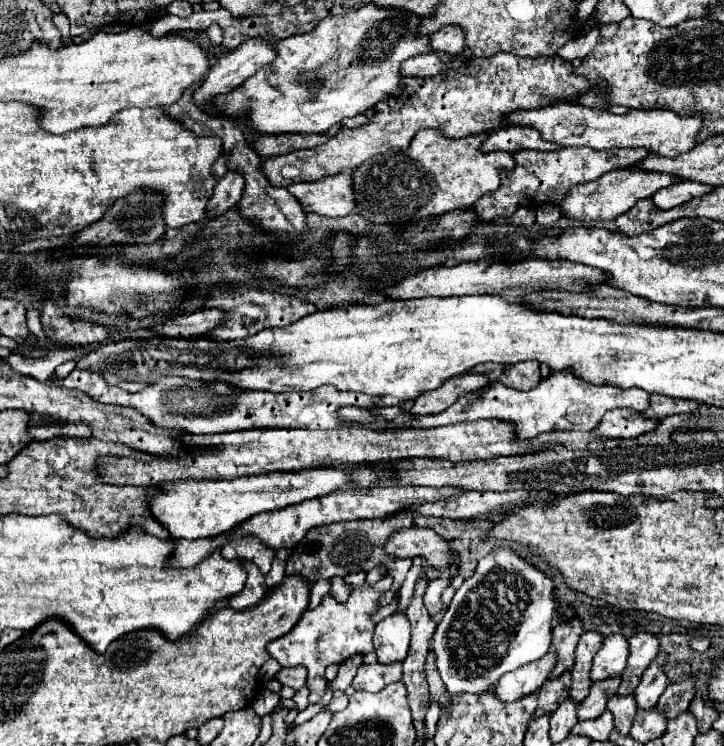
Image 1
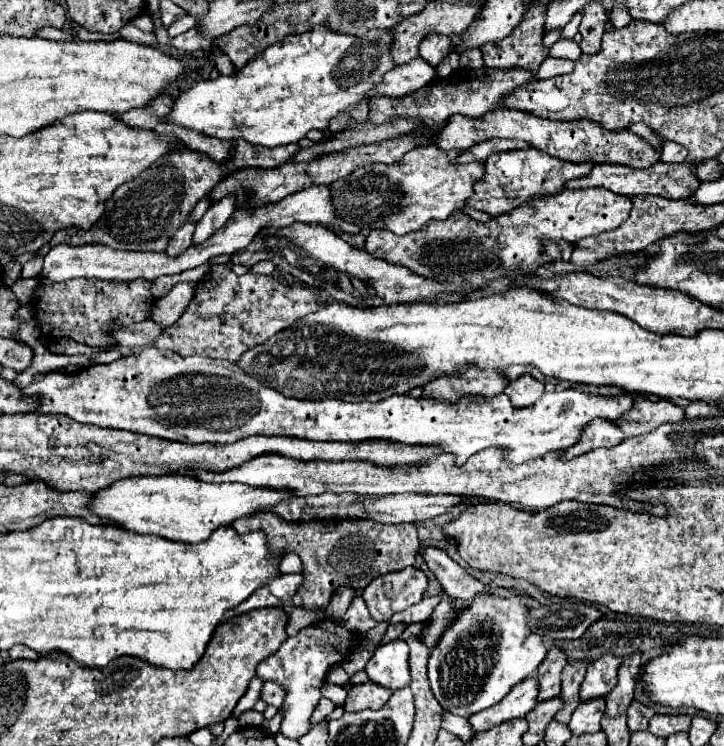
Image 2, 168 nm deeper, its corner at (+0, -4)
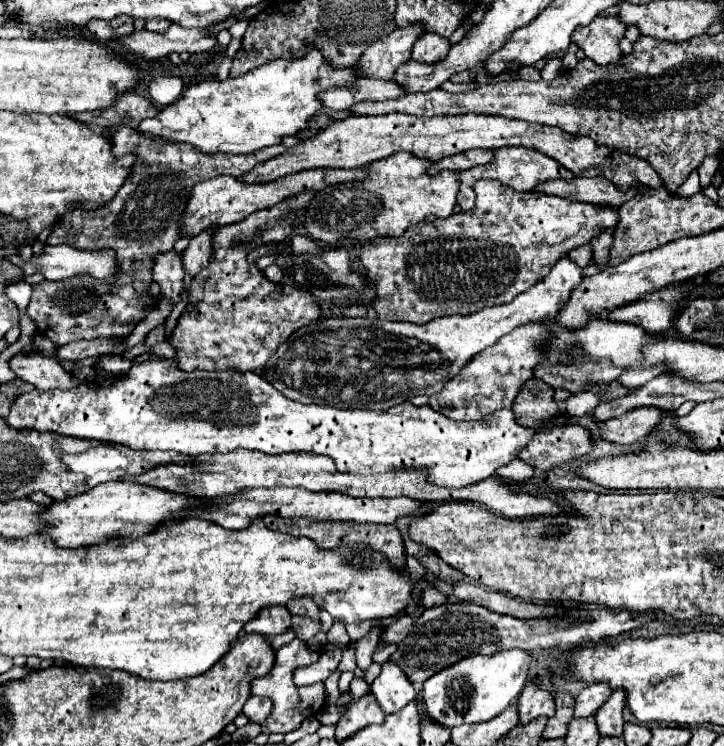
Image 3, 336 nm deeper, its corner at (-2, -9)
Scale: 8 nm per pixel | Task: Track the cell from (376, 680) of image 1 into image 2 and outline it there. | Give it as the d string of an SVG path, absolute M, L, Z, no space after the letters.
M362 683L362 685L354 685L348 691L348 697L342 705L342 709L346 713L356 713L356 711L364 711L364 709L382 709L384 703L390 699L392 691L386 691L384 687L374 687L374 683Z

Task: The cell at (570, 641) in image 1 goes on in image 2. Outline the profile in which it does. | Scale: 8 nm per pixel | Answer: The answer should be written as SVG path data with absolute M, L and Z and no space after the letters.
M552 647L538 667L538 697L536 701L548 701L560 695L560 673L566 665L566 655L558 647Z

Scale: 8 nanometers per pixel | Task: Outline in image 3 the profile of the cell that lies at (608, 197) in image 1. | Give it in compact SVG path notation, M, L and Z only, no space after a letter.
M480 180L474 184L474 192L476 192L476 206L474 210L468 212L460 212L460 214L452 214L448 218L436 218L434 222L420 222L414 228L408 228L408 232L404 232L400 238L374 238L362 244L362 254L360 254L360 262L366 270L366 276L370 282L376 282L378 288L378 298L374 302L374 308L378 312L380 318L384 320L398 320L398 322L414 322L414 324L426 324L432 318L438 316L450 316L450 314L474 314L486 306L496 306L496 304L506 304L510 302L514 296L518 296L520 292L532 288L536 282L540 282L544 276L548 276L548 272L552 270L552 264L556 264L556 260L560 260L560 256L564 256L566 252L570 252L576 246L584 246L590 244L602 230L610 230L616 226L618 220L618 210L612 206L594 206L594 204L580 204L580 202L570 202L552 194L544 194L544 192L514 192L512 188L500 184L498 180Z

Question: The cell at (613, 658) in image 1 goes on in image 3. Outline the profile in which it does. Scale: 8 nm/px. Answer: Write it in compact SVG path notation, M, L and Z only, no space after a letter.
M604 682L598 684L590 684L588 688L584 688L578 698L576 698L576 716L592 716L600 704L604 704L604 700L608 700L608 696L612 694L612 688Z

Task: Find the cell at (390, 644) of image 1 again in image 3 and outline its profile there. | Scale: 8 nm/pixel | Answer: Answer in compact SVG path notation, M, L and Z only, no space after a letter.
M386 660L382 662L380 676L372 682L372 694L376 696L382 710L386 714L392 714L414 700L418 690L408 680L408 676L404 676L404 672L396 668L396 664L390 664L390 660Z

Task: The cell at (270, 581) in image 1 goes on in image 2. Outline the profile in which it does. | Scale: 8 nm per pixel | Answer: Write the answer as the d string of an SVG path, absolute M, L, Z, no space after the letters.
M302 575L278 577L274 579L274 583L270 583L270 591L284 603L288 603L298 593L300 587L302 587Z

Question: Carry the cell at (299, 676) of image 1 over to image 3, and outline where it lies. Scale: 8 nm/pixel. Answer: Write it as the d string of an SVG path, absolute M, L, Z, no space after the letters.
M250 696L248 702L244 704L244 710L242 710L252 722L258 722L262 724L270 712L272 712L272 700L268 698L256 698L256 696Z

